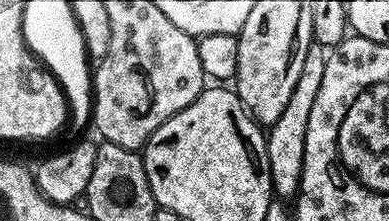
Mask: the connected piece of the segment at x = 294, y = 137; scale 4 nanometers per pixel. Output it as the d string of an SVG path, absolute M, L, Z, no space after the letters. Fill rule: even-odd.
M318 43L308 47L307 58L303 61L303 72L295 83L287 108L283 109L279 120L270 124L266 134L268 168L271 169L271 179L274 194L283 201L296 198L301 187L303 153L306 147L307 120L311 115L311 108L315 103L316 94L319 93L320 82L323 81L326 50Z

